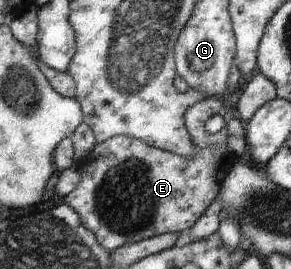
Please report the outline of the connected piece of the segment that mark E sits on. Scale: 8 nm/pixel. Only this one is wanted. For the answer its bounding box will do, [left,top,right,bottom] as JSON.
[65,97,238,253]

